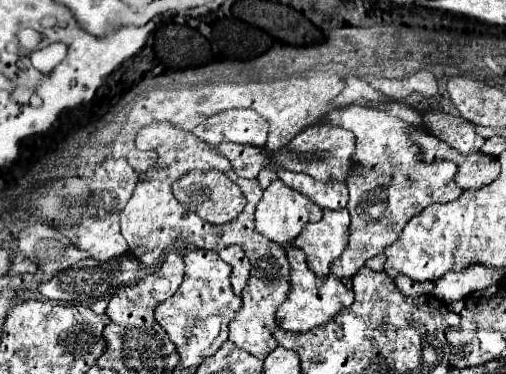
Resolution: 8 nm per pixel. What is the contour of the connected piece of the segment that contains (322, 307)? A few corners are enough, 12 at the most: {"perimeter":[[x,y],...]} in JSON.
{"perimeter":[[290,246],[282,330],[310,332],[354,302],[336,276],[318,278]]}

